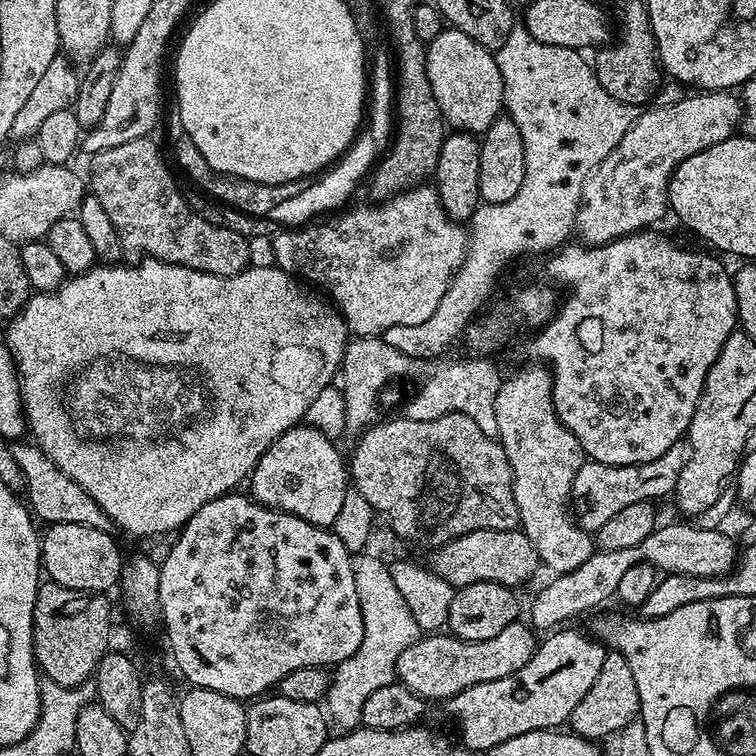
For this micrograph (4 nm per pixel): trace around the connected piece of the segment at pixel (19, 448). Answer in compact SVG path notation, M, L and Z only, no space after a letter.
M16 440L10 444L12 457L18 464L24 478L24 494L26 502L32 514L44 524L65 524L74 522L75 525L93 526L94 529L107 531L110 526L108 515L94 502L93 498L86 493L82 486L78 486L53 460L39 448L39 445L26 440Z

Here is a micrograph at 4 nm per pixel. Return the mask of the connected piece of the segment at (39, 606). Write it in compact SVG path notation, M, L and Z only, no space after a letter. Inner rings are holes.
M41 583L34 602L34 660L41 669L56 668L58 686L77 688L93 679L98 662L109 651L112 608L104 594L70 590L61 584ZM44 667L44 668L43 668Z

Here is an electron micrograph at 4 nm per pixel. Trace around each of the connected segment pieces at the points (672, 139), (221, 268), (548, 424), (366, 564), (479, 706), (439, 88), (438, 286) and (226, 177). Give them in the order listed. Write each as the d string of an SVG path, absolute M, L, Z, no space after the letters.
M728 90L684 94L673 104L641 111L630 130L622 134L622 142L586 178L574 219L575 235L577 232L585 245L595 246L659 225L656 223L670 212L668 183L676 167L686 158L737 135L743 118L741 97Z
M152 138L126 142L123 146L114 146L112 150L102 150L95 153L91 160L91 195L96 196L98 202L102 202L110 222L114 222L114 230L118 230L118 238L125 253L137 252L137 257L140 258L161 260L167 264L186 266L190 270L202 270L215 276L233 276L249 267L249 237L243 232L235 232L226 226L210 222L204 216L198 215L187 199L184 201L184 196L180 193L175 178L172 177L173 169L169 161L166 156L164 161L159 146L152 141Z
M547 367L520 368L513 376L505 375L494 398L494 418L498 418L498 439L504 448L512 471L514 502L520 515L518 528L524 532L537 552L539 563L549 568L549 573L559 574L578 570L594 551L594 540L576 523L570 507L570 495L578 470L586 463L586 457L578 438L566 430L552 405L552 373Z
M365 550L352 556L354 590L358 590L358 602L362 608L362 644L353 656L335 665L328 681L326 712L331 723L335 727L337 724L340 730L351 730L360 724L366 698L370 698L374 690L396 680L396 663L398 658L402 658L402 650L422 636L410 607L406 606L401 593L394 586L389 565L370 553Z
M565 627L563 630L553 631L539 641L536 653L522 666L522 670L514 670L514 674L506 674L506 678L494 678L494 682L478 682L456 696L448 697L446 707L448 716L456 723L460 731L460 740L468 748L473 748L476 754L483 754L486 749L495 744L506 742L506 738L518 738L518 734L526 734L530 730L543 728L559 729L560 724L571 717L574 706L582 702L586 690L594 686L594 678L602 670L602 662L606 655L605 645L593 638L587 631L575 632L574 629Z
M451 26L441 27L439 34L432 40L427 41L426 44L426 74L430 78L430 90L434 90L434 98L438 102L440 112L444 115L449 129L470 132L473 134L483 134L495 120L501 119L502 109L504 108L504 79L498 70L498 62L496 61L493 49L484 48L478 42L474 42L474 38L470 38L470 34L462 34L462 30L458 30Z
M432 186L407 188L389 200L368 202L365 208L351 208L323 222L312 222L304 227L288 226L277 231L280 233L272 236L275 267L295 274L309 285L317 284L312 285L317 289L325 288L327 299L343 316L349 333L357 337L383 337L390 326L426 322L426 318L438 310L442 294L446 294L454 274L462 266L468 252L469 229L448 217Z
M172 114L172 117L168 120L168 140L172 143L173 157L171 156L171 159L174 161L174 164L174 159L176 159L177 165L175 164L175 167L177 169L180 167L204 191L201 193L205 197L211 198L217 204L225 204L226 207L238 210L247 216L267 218L272 207L278 206L283 199L294 197L304 188L304 180L291 180L281 184L267 184L266 182L243 180L241 176L231 176L225 172L214 170L210 166L210 162L206 162L206 158L202 158L202 150L198 150L198 146L194 146L190 134L186 134L179 115Z

